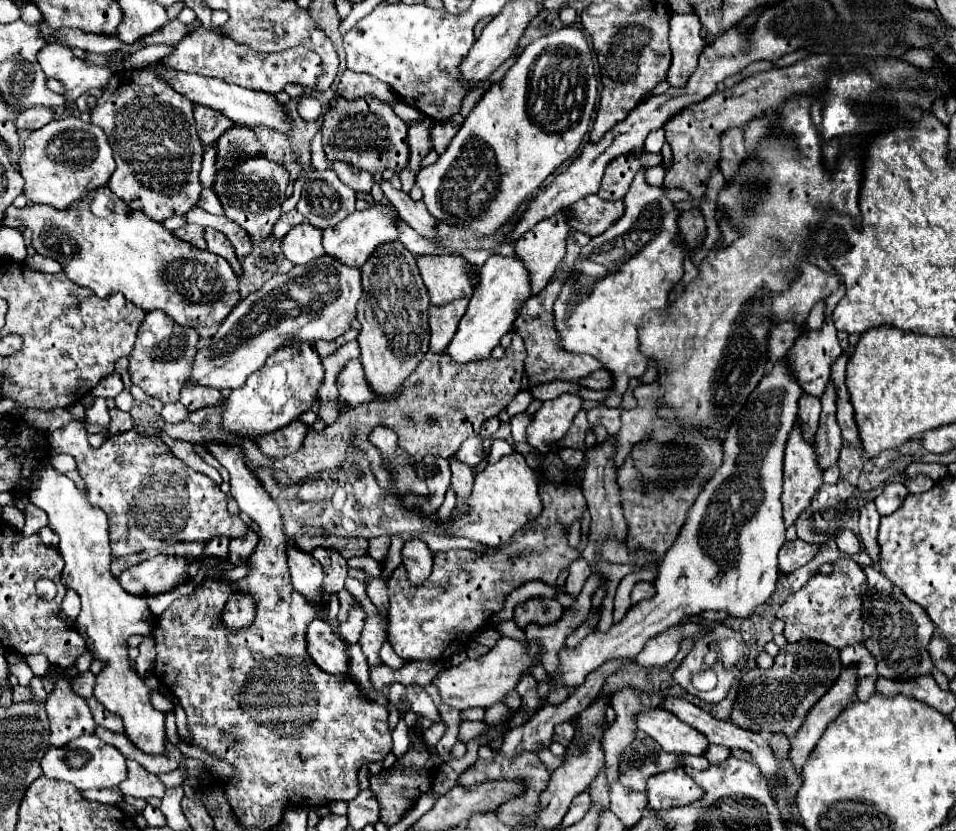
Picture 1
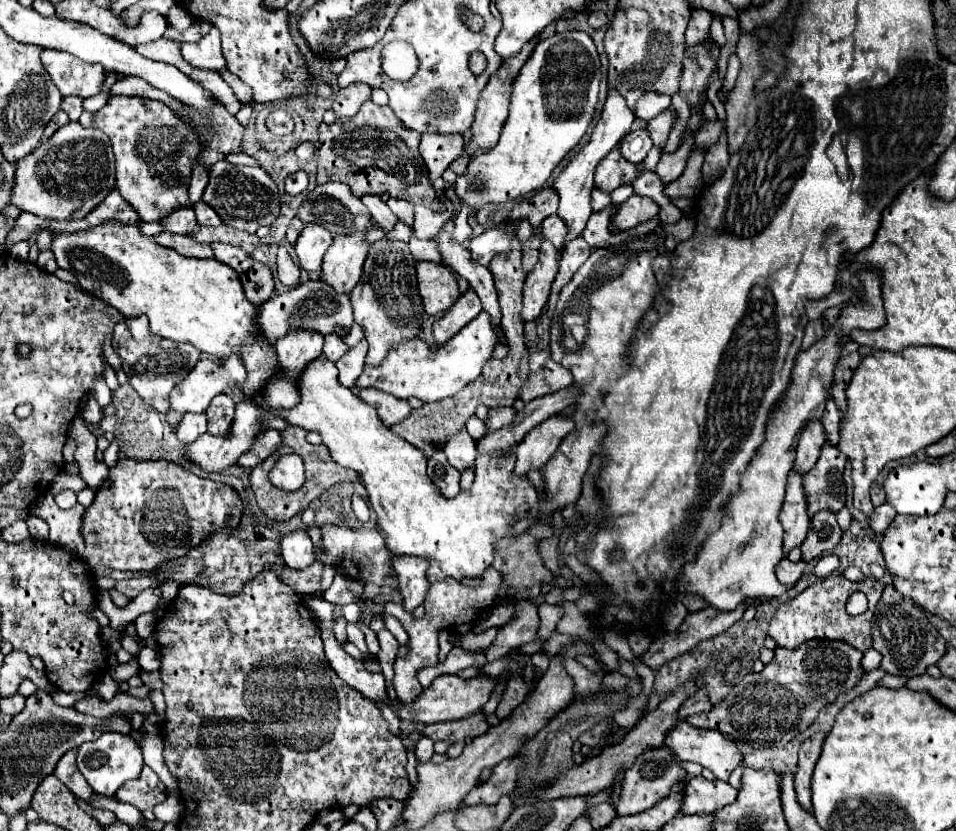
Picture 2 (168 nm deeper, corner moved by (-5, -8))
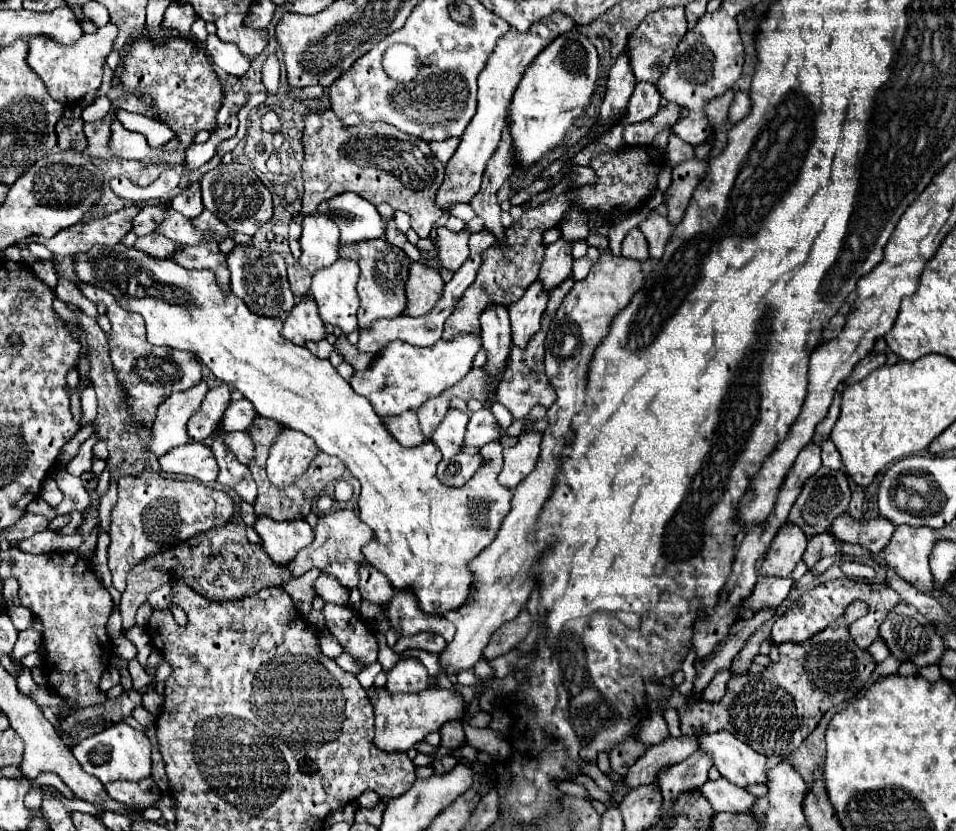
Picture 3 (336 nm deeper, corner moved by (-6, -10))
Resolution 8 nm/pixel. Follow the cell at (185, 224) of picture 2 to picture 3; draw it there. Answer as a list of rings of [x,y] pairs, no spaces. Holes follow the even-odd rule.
[[[168,203],[142,207],[142,211],[140,211],[140,213],[134,217],[134,221],[132,221],[136,235],[148,235],[148,233],[156,231],[158,225],[160,225],[160,223],[164,221],[164,217],[166,217],[166,209],[170,209]]]

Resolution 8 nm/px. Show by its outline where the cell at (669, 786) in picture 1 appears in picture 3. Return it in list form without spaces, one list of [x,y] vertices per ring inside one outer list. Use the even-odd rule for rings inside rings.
[[[716,779],[716,781],[706,781],[702,785],[702,797],[712,805],[716,813],[720,811],[734,811],[734,813],[744,813],[750,811],[750,805],[754,805],[756,797],[750,795],[746,789],[730,785],[726,779]]]

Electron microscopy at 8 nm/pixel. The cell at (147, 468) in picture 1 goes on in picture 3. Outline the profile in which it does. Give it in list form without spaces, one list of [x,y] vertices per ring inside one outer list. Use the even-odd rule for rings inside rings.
[[[156,471],[142,475],[128,475],[118,479],[118,503],[110,515],[110,545],[108,567],[112,571],[112,585],[118,591],[126,587],[126,575],[144,559],[172,549],[204,531],[224,527],[232,521],[236,503],[224,491],[210,489],[198,481],[180,481],[164,477]]]

